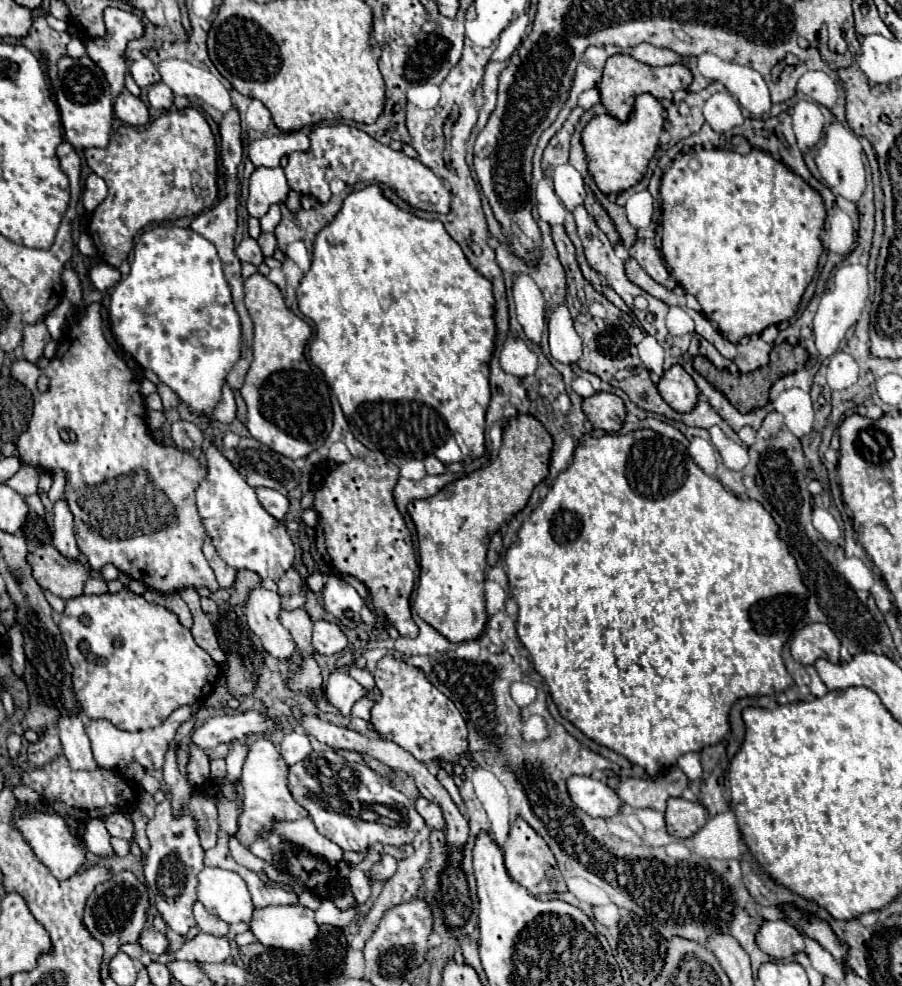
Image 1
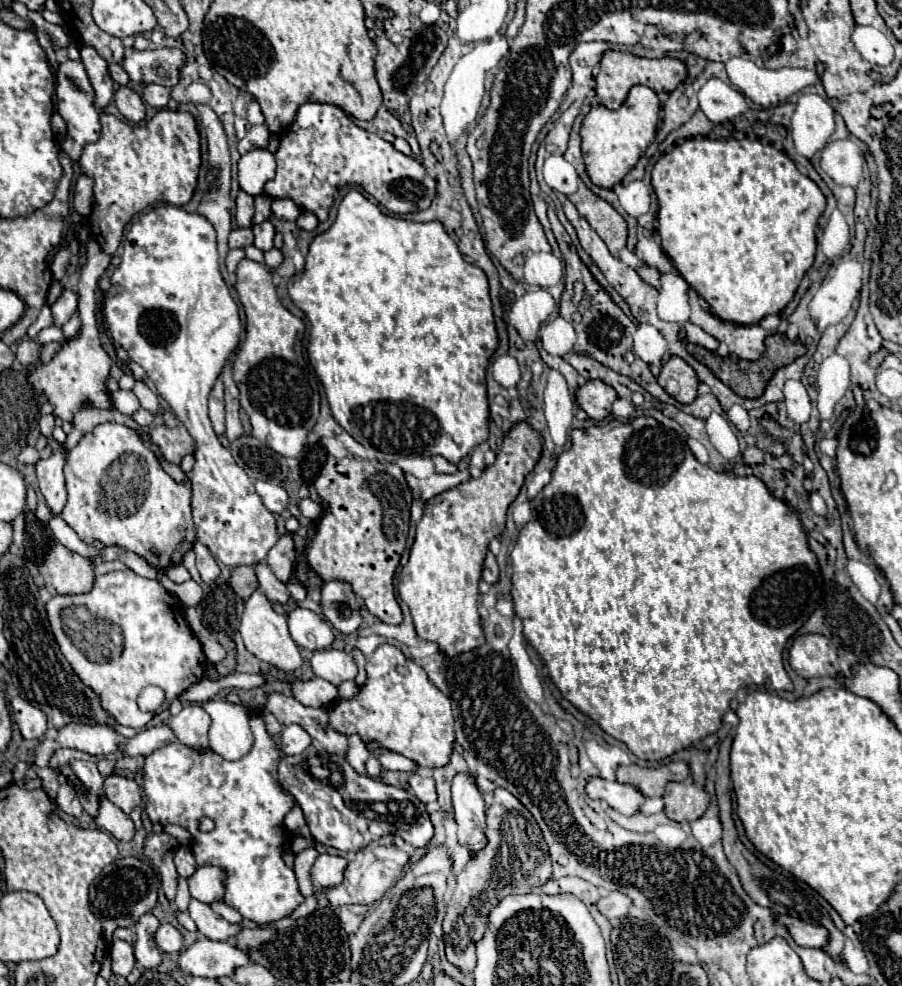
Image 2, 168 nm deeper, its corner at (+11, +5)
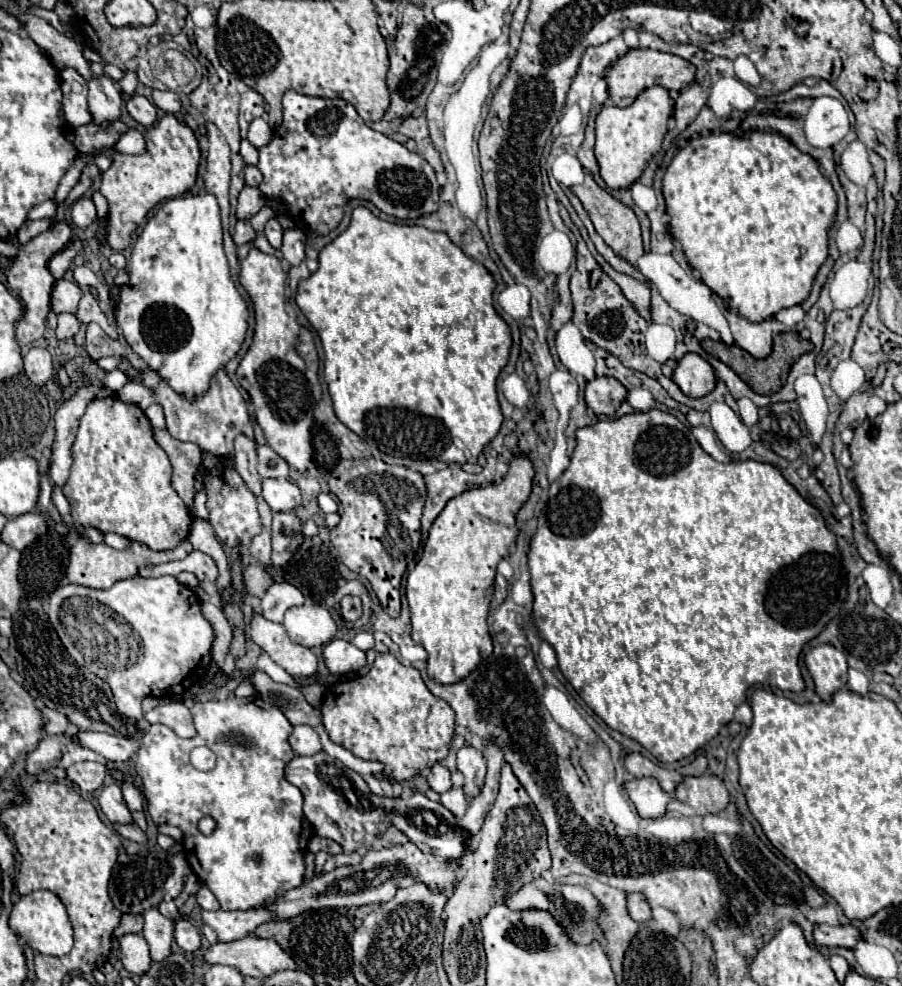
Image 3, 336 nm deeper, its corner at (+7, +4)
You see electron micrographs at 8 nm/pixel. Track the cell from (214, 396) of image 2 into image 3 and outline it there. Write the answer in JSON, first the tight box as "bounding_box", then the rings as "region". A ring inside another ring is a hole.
{"bounding_box":[115,369,253,457],"region":[[[219,369],[215,373],[209,391],[195,403],[189,403],[187,399],[179,397],[165,381],[161,381],[155,391],[145,389],[141,383],[127,381],[115,393],[115,397],[121,399],[123,403],[133,403],[133,405],[141,407],[143,411],[145,411],[145,403],[159,403],[165,411],[167,431],[171,433],[171,437],[175,437],[179,441],[197,443],[203,451],[209,451],[217,457],[231,457],[233,455],[233,439],[237,433],[253,435],[251,423],[249,423],[249,411],[245,407],[245,399],[237,391],[237,387],[233,385],[233,381],[227,377],[227,373],[223,369]]]}

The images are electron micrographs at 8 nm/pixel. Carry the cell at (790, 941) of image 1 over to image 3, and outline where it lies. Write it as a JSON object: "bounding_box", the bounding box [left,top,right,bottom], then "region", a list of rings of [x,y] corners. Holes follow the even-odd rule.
{"bounding_box":[813,925,861,947],"region":[[[815,925],[813,941],[817,947],[853,947],[861,939],[861,933],[851,925]]]}

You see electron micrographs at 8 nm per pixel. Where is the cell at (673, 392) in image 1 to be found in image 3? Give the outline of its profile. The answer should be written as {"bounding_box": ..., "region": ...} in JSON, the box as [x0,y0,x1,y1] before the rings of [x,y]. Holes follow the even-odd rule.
{"bounding_box":[671,353,715,397],"region":[[[687,353],[675,367],[671,377],[687,397],[705,397],[715,387],[711,365],[695,353]]]}

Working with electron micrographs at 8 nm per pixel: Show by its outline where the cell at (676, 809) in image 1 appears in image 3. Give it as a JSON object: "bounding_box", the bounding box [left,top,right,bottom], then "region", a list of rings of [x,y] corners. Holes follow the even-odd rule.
{"bounding_box":[675,775,729,815],"region":[[[701,775],[701,777],[685,777],[677,789],[675,797],[693,807],[697,815],[719,813],[729,803],[729,793],[723,781],[715,775]]]}

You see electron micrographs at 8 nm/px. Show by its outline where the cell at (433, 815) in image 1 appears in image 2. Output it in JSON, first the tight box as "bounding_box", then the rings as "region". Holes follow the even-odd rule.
{"bounding_box":[409,772,437,804],"region":[[[415,772],[409,778],[409,786],[411,792],[421,798],[421,802],[429,804],[433,800],[437,800],[437,790],[435,790],[435,780],[431,776],[427,776],[427,772]]]}

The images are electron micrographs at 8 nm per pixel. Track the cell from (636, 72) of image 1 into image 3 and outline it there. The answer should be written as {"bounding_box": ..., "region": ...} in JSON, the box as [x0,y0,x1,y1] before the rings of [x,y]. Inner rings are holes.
{"bounding_box":[605,49,695,107],"region":[[[631,49],[627,51],[607,73],[605,81],[607,81],[607,89],[609,89],[609,99],[617,105],[617,107],[629,107],[635,97],[651,87],[651,85],[659,85],[665,89],[673,89],[673,91],[681,91],[683,87],[687,87],[691,81],[695,79],[695,67],[671,53],[661,53],[661,51],[653,51],[653,49]]]}

